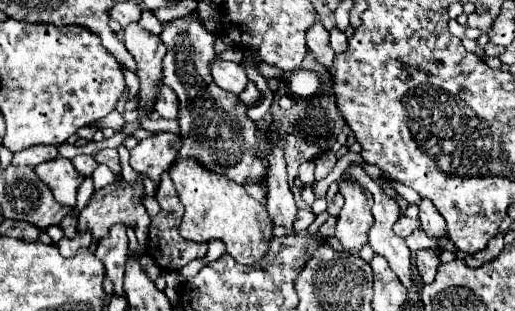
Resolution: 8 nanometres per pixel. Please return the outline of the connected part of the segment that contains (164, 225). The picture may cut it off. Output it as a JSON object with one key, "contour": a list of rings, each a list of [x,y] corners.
{"contour":[[[170,169],[166,173],[162,173],[162,179],[160,179],[160,185],[156,189],[156,201],[160,203],[160,213],[156,217],[152,217],[152,223],[150,223],[150,233],[148,233],[148,253],[150,257],[164,269],[164,271],[178,271],[182,269],[186,263],[198,259],[198,257],[204,257],[206,251],[208,251],[208,245],[198,245],[198,243],[192,243],[192,241],[186,241],[180,233],[178,233],[178,227],[174,227],[174,217],[172,217],[172,211],[168,211],[168,197],[174,197],[176,195],[176,189],[174,189],[174,183],[170,179]]]}

